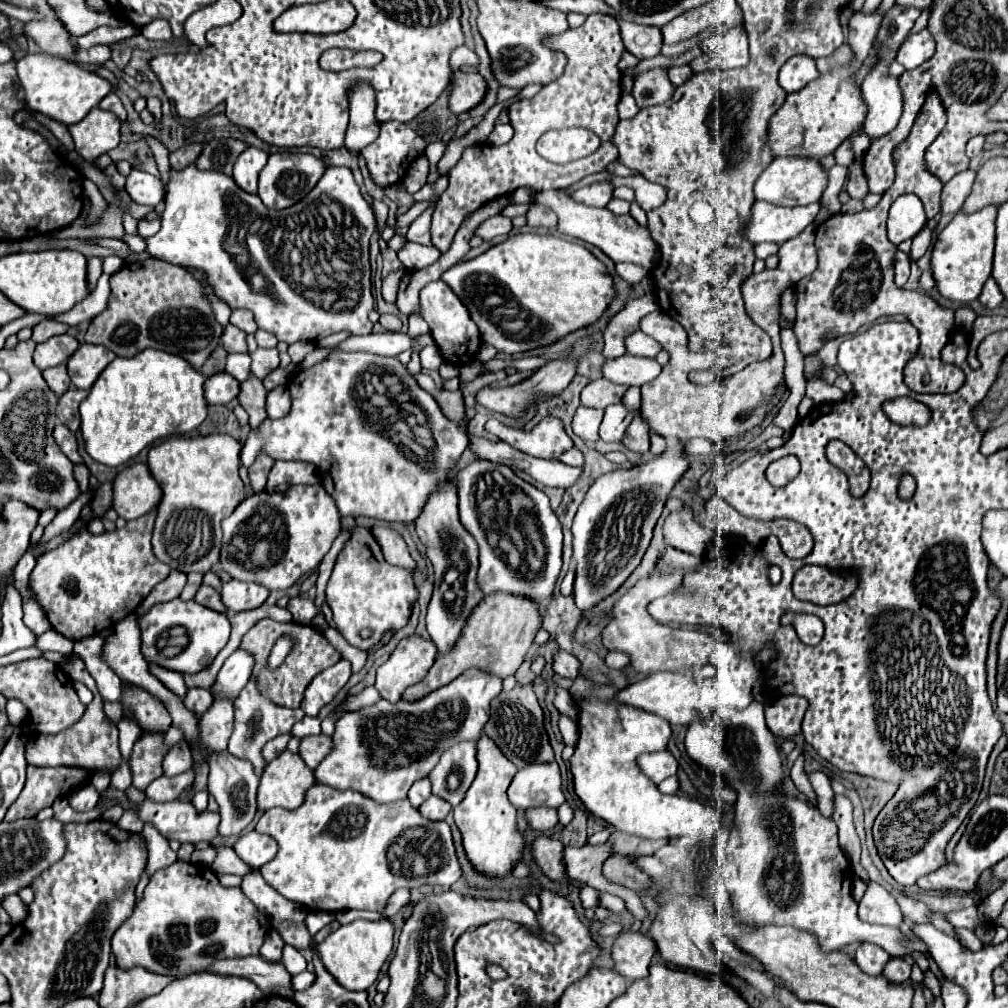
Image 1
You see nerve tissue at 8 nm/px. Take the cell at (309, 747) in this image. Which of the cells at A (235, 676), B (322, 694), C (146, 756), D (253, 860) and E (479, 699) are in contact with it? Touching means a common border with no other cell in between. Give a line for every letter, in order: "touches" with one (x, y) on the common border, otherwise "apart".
A: apart
B: apart
C: apart
D: apart
E: touches (328, 754)

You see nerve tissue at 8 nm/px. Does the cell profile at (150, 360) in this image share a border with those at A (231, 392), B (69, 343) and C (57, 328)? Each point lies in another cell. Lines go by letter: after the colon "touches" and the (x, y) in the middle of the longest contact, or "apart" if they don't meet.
A: touches (203, 392)
B: apart
C: apart

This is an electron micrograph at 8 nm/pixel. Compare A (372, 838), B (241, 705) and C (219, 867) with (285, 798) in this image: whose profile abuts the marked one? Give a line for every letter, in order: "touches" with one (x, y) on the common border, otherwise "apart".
A: touches (294, 808)
B: touches (264, 770)
C: apart

